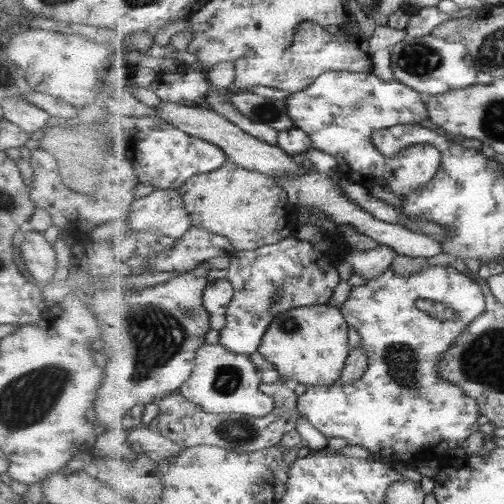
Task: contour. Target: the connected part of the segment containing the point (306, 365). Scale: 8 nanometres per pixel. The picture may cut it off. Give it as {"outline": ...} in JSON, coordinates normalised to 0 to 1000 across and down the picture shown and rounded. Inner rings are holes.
{"outline":[[[641,603],[577,611],[542,635],[512,698],[546,722],[571,760],[657,768],[677,750],[696,698],[688,651],[687,627],[669,607]]]}

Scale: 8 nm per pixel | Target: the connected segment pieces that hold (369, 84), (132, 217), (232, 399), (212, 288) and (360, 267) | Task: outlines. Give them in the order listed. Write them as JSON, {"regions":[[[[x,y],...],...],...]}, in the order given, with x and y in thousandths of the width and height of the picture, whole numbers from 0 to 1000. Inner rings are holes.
{"regions":[[[[649,143],[633,151],[617,173],[573,187],[565,194],[565,204],[569,204],[569,224],[585,240],[585,254],[609,262],[629,298],[641,298],[669,313],[667,345],[704,361],[724,369],[728,363],[744,361],[784,387],[804,389],[812,381],[823,381],[823,377],[839,373],[843,365],[851,365],[877,331],[877,302],[855,288],[825,284],[819,296],[800,298],[780,310],[768,310],[744,292],[740,278],[744,262],[792,246],[835,246],[839,238],[851,236],[853,222],[847,216],[847,204],[835,198],[833,183],[792,159],[770,163],[732,143]]],[[[312,375],[300,385],[296,409],[280,417],[260,413],[252,429],[258,456],[323,462],[347,476],[363,472],[379,456],[383,440],[371,417],[361,381],[347,375]]],[[[409,679],[395,690],[391,726],[379,750],[355,778],[411,819],[482,821],[522,829],[544,819],[548,802],[540,788],[516,774],[518,760],[522,760],[518,736],[502,720],[498,704],[458,696],[438,681]]],[[[450,552],[411,565],[403,595],[407,611],[419,621],[419,651],[440,657],[450,647],[450,613],[464,587],[466,569]]],[[[756,486],[740,496],[692,500],[685,516],[696,526],[700,540],[712,544],[728,560],[760,546],[778,526],[786,506],[780,492]]]]}

